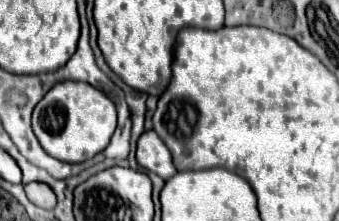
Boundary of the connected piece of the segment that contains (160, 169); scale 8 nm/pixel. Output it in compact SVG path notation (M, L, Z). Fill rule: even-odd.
M153 130L141 134L141 138L137 142L137 162L139 162L139 166L157 174L163 180L169 180L171 176L177 174L177 168L173 166L167 146Z

